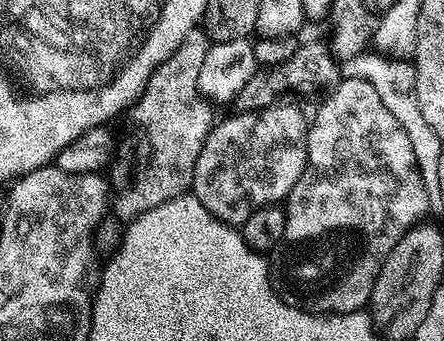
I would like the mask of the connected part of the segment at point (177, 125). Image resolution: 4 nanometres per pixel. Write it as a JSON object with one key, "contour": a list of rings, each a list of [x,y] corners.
{"contour":[[[202,29],[191,30],[173,56],[151,73],[129,110],[129,114],[139,114],[139,122],[147,126],[151,146],[155,146],[155,166],[151,166],[151,202],[160,205],[190,191],[197,156],[201,156],[201,148],[213,125],[212,103],[204,98],[197,84],[208,45],[209,39]]]}

